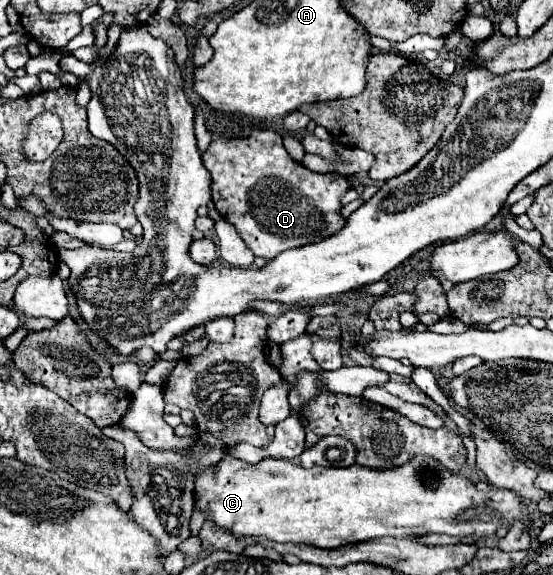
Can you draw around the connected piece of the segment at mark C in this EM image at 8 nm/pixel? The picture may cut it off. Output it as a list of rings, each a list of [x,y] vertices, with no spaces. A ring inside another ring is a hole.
[[[224,453],[224,457],[206,467],[198,467],[194,473],[194,509],[204,511],[216,527],[228,529],[236,539],[246,537],[266,537],[276,543],[296,543],[312,545],[322,549],[334,549],[348,543],[370,541],[384,535],[408,537],[408,535],[426,535],[426,533],[446,533],[456,537],[476,535],[484,539],[500,525],[508,525],[514,519],[530,521],[528,511],[524,509],[522,497],[514,491],[478,491],[476,485],[464,473],[450,473],[442,469],[438,461],[430,457],[414,457],[410,465],[398,469],[364,469],[362,465],[350,465],[344,469],[332,467],[312,467],[304,469],[286,459],[266,457],[254,465]]]

